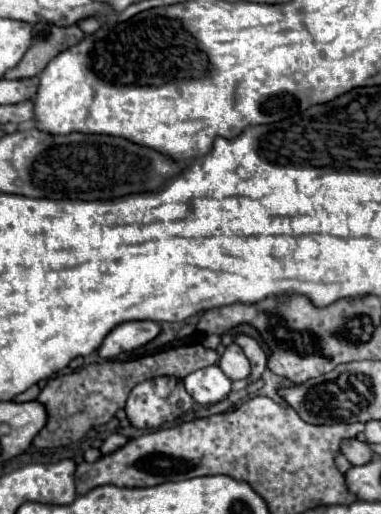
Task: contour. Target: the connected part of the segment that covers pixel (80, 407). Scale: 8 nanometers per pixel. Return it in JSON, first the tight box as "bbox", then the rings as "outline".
{"bbox":[34,345,218,447],"outline":[[[182,345],[176,349],[168,349],[144,359],[136,361],[106,361],[106,363],[92,363],[82,367],[80,371],[54,377],[46,383],[46,387],[38,395],[38,403],[44,405],[48,413],[48,421],[44,429],[34,437],[36,447],[60,447],[82,439],[92,427],[108,423],[118,409],[126,405],[128,393],[142,381],[170,375],[184,379],[188,373],[214,365],[218,361],[216,351],[204,349],[202,345]]]}

